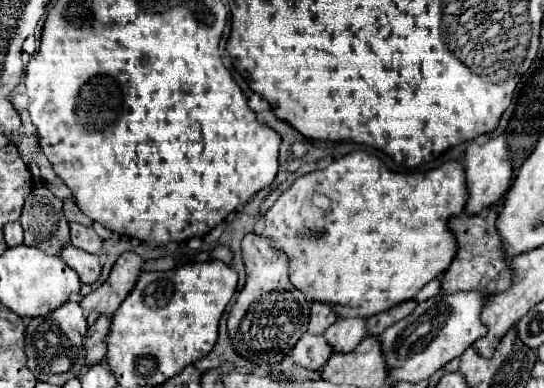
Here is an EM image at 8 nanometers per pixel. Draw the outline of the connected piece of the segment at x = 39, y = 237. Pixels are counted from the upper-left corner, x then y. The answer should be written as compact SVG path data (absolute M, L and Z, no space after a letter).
M35 183L21 213L25 245L37 247L47 255L59 255L69 243L69 225L63 215L63 201L43 183Z

